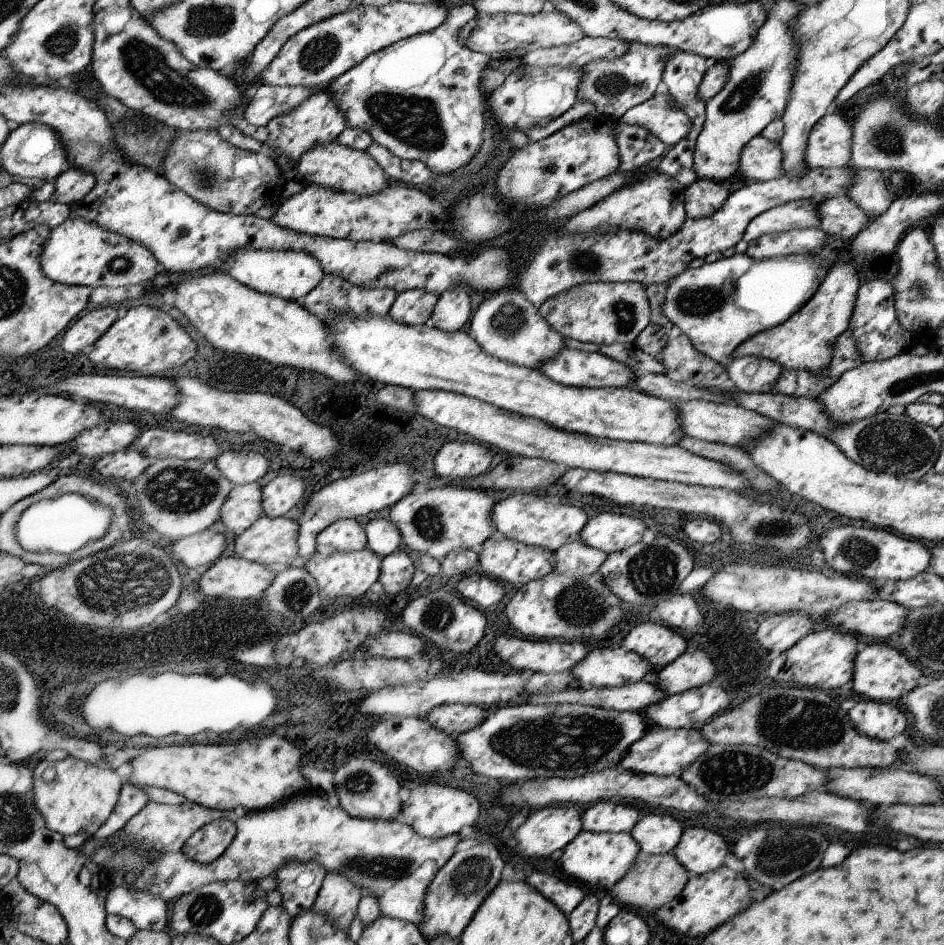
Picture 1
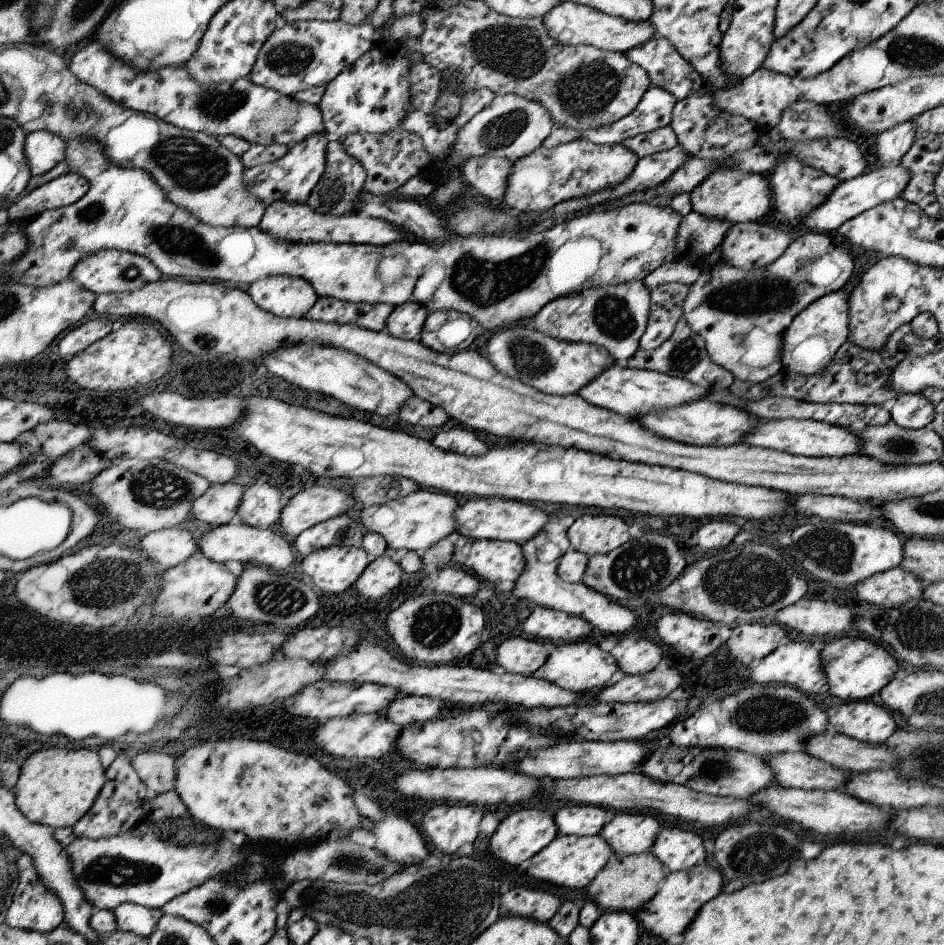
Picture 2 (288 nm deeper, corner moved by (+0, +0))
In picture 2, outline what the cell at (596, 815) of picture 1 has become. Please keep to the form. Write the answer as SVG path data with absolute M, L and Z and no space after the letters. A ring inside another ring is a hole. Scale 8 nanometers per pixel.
M567 804L559 808L553 816L557 836L599 836L601 828L613 820L615 810L605 810L597 806L575 806Z

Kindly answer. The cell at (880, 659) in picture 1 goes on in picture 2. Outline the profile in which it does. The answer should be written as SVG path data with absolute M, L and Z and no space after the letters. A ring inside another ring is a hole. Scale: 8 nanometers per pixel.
M847 636L827 638L827 644L821 650L821 668L827 678L829 694L845 702L869 700L875 692L879 692L885 684L889 684L895 676L901 674L897 662L879 646L879 642Z

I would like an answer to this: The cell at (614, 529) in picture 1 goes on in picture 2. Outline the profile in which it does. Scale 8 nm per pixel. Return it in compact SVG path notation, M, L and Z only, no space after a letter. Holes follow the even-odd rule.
M581 516L569 526L567 540L573 550L589 558L605 556L629 540L627 528L617 516Z

